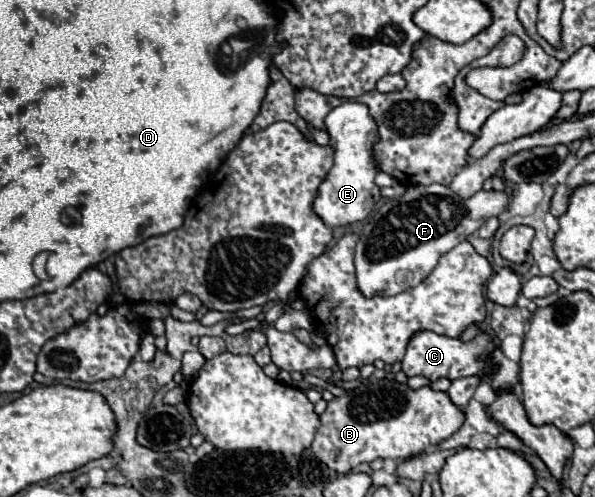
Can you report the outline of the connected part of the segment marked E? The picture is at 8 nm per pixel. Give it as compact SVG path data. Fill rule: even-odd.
M345 101L325 117L325 129L329 135L329 145L335 149L335 163L327 179L319 187L313 209L327 227L341 227L363 221L371 213L371 195L373 207L381 197L379 187L375 185L375 175L381 169L373 153L377 141L381 139L377 137L377 123L369 115L367 105L357 101Z

